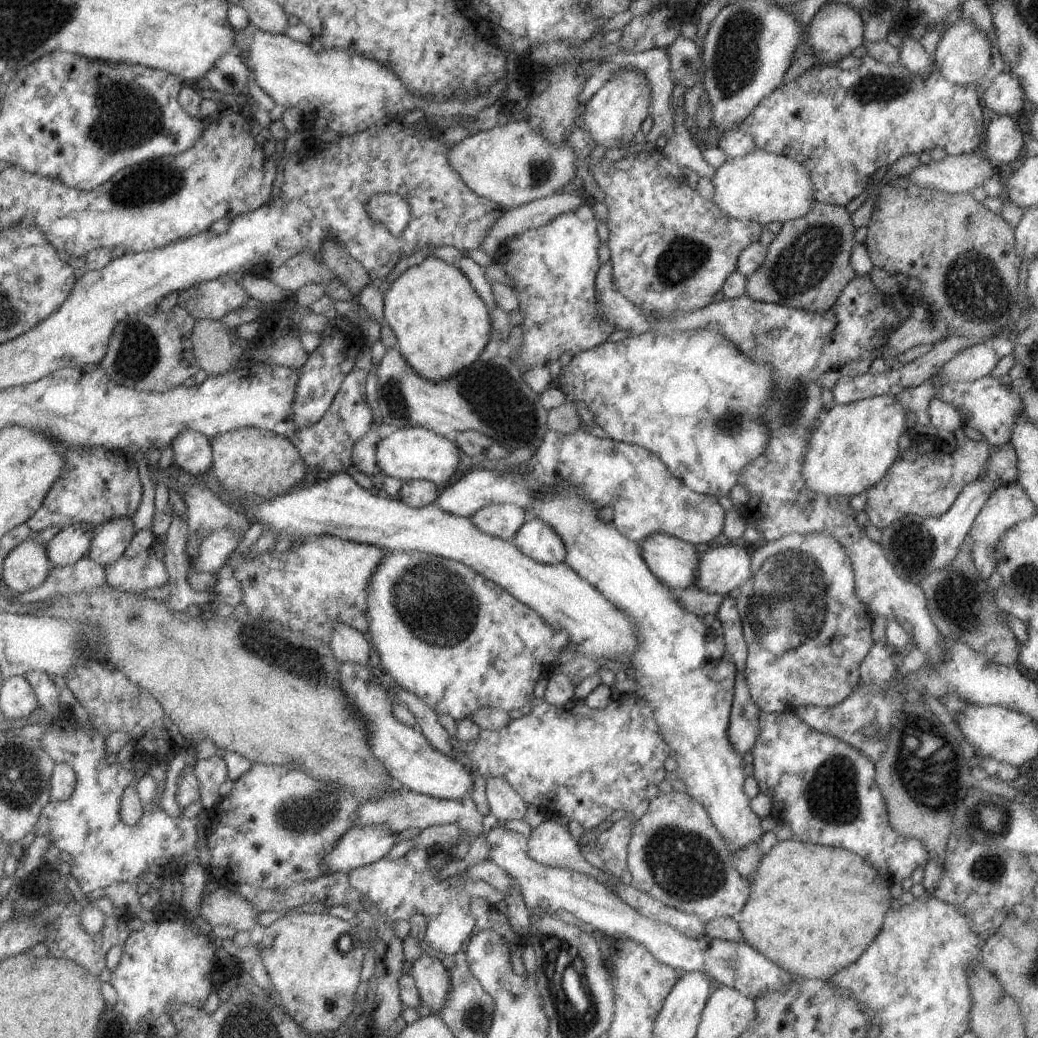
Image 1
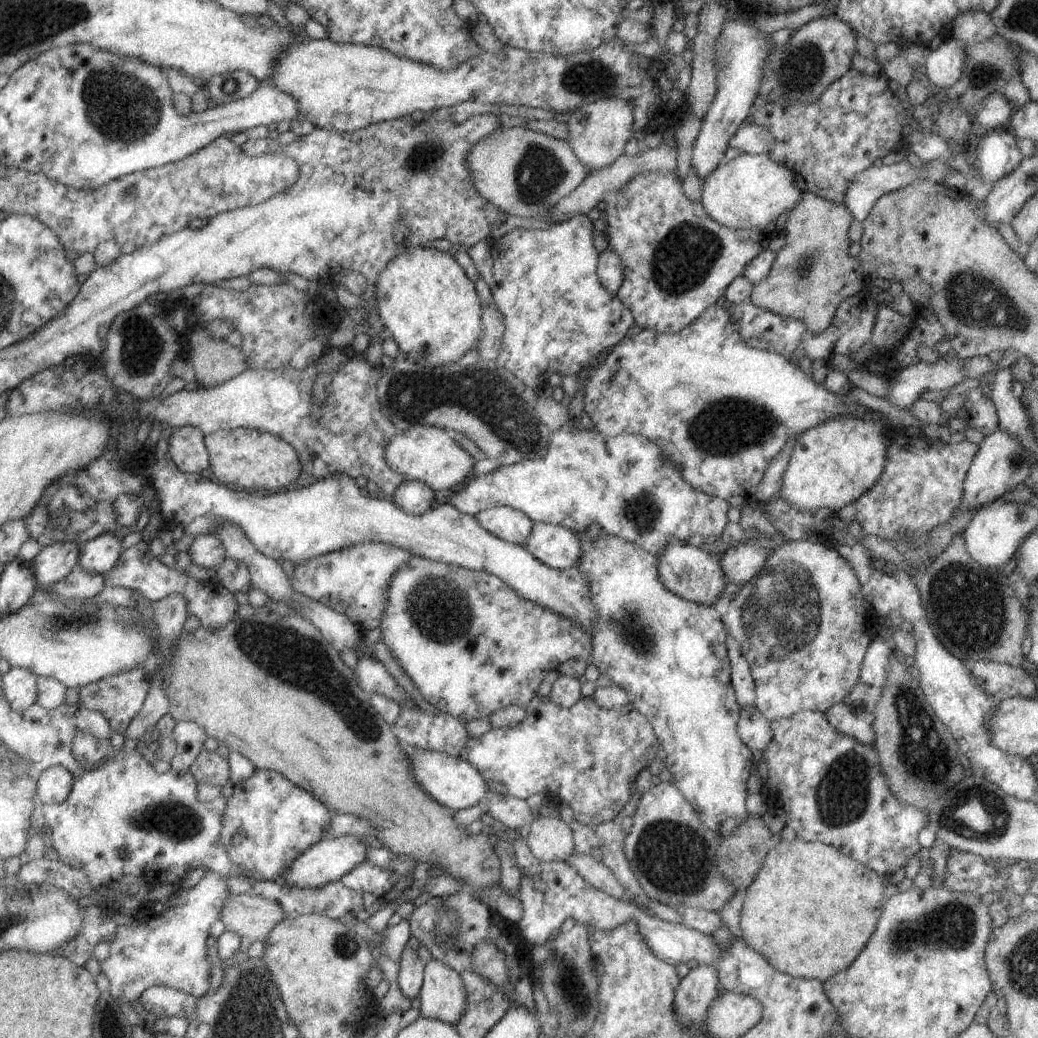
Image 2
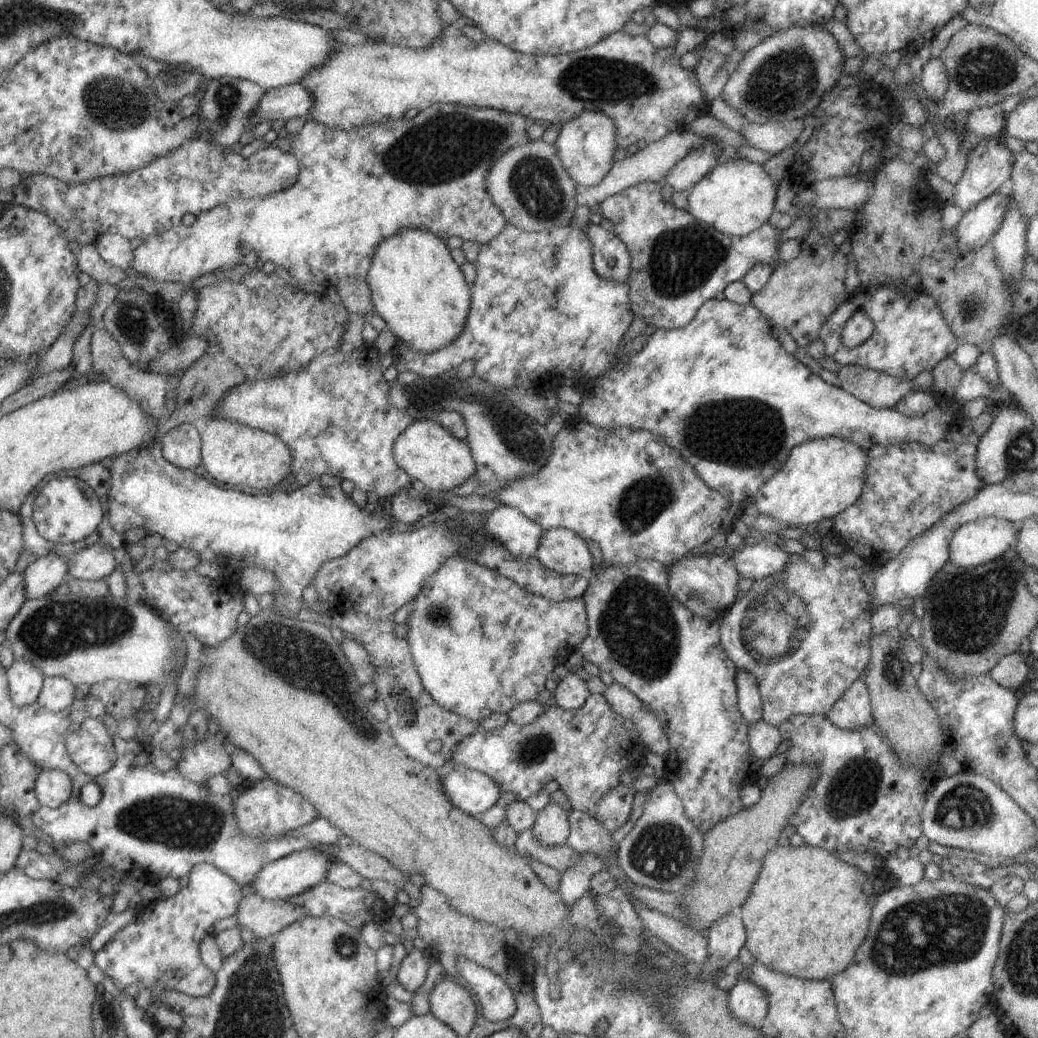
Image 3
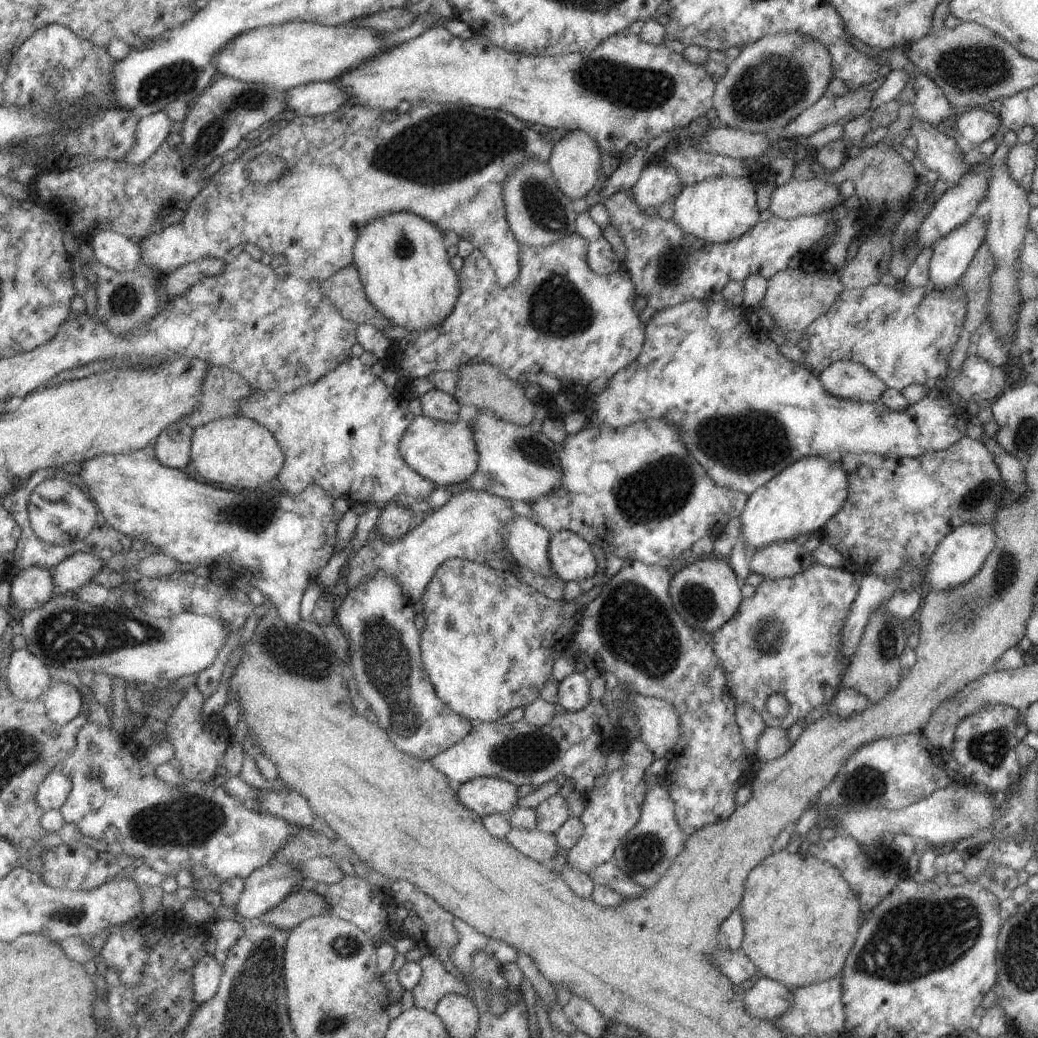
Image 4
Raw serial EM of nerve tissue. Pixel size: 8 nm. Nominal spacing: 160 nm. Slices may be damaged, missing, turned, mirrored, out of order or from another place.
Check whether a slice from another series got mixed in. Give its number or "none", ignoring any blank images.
none

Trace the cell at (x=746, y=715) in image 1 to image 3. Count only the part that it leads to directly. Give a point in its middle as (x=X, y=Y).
(x=763, y=738)

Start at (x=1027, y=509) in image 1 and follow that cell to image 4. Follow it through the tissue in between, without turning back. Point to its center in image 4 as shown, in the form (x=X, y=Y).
(x=963, y=552)

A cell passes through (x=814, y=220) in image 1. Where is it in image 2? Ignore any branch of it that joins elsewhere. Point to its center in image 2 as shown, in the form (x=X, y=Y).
(x=811, y=275)

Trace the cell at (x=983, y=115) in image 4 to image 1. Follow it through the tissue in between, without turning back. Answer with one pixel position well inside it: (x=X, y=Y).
(x=1004, y=96)

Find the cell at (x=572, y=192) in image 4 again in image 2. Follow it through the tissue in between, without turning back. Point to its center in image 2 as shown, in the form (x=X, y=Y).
(x=598, y=132)

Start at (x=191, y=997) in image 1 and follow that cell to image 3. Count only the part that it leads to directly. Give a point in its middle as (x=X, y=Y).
(x=160, y=949)

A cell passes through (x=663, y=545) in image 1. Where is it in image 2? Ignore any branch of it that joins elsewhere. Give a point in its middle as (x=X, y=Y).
(x=696, y=576)

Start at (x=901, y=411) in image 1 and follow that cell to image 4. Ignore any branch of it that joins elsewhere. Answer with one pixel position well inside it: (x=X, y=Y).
(x=800, y=500)

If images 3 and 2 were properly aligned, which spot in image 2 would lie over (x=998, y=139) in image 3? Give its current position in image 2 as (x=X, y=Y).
(x=998, y=139)

